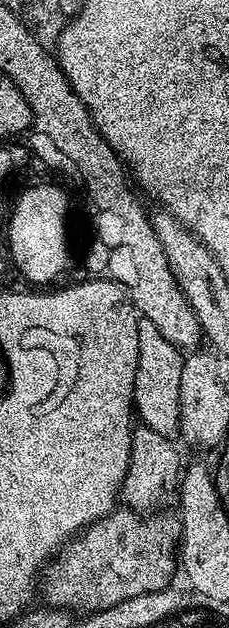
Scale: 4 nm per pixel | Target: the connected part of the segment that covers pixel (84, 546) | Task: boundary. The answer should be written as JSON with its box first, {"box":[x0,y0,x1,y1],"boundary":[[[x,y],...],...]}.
{"box":[39,506,179,610],"boundary":[[[128,506],[118,507],[116,510],[109,513],[108,516],[101,517],[100,520],[89,525],[80,534],[73,537],[62,547],[61,551],[49,561],[47,567],[44,569],[43,575],[39,580],[40,591],[45,591],[45,600],[49,604],[54,604],[57,608],[65,608],[61,610],[73,610],[69,608],[89,608],[85,610],[100,610],[103,608],[114,608],[119,602],[123,602],[127,598],[135,598],[139,594],[151,594],[152,592],[158,592],[163,590],[171,584],[174,579],[173,576],[173,564],[175,568],[175,553],[179,548],[179,528],[176,523],[173,524],[169,520],[164,520],[163,517],[157,516],[154,520],[145,520],[149,518],[142,518],[134,509]]]}

